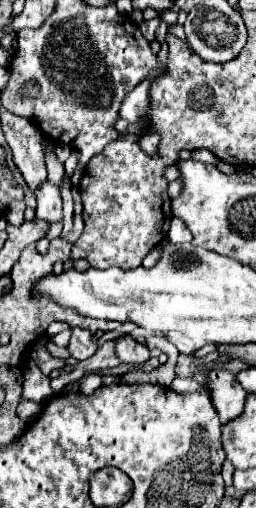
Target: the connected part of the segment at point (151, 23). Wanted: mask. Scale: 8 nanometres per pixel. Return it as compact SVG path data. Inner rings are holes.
M155 17L151 20L143 21L139 25L139 28L142 34L144 35L144 37L146 37L146 39L148 39L149 42L152 42L155 40L155 33L160 22L161 22L161 19L159 17Z

